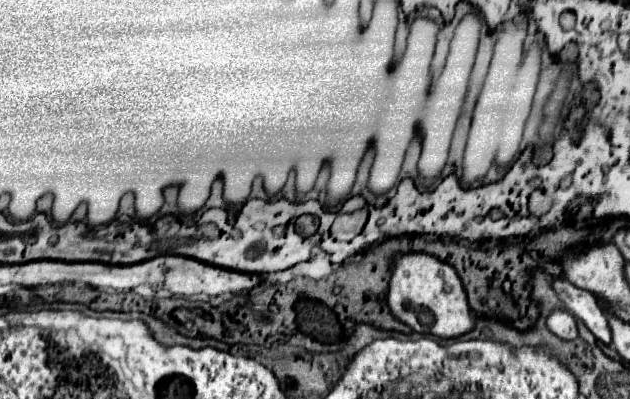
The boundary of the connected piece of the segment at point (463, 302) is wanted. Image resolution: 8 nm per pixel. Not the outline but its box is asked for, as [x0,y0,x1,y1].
[389,254,475,340]

